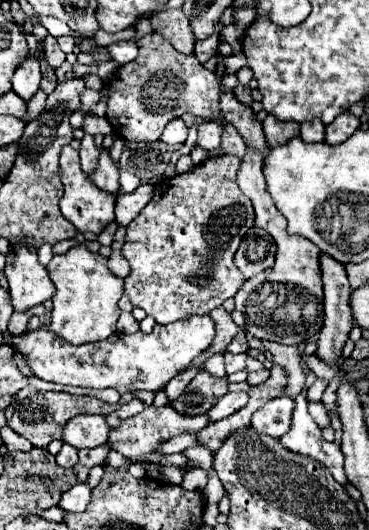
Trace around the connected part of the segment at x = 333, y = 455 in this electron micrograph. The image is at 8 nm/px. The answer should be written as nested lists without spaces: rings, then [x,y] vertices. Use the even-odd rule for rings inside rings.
[[[295,394],[293,400],[295,400],[293,426],[291,426],[289,434],[281,438],[281,444],[285,448],[289,448],[291,452],[309,456],[309,458],[325,464],[339,484],[349,486],[349,480],[347,480],[345,470],[343,470],[343,452],[341,452],[341,448],[337,444],[331,444],[331,442],[323,440],[319,426],[315,424],[315,420],[307,412],[305,394]]]

